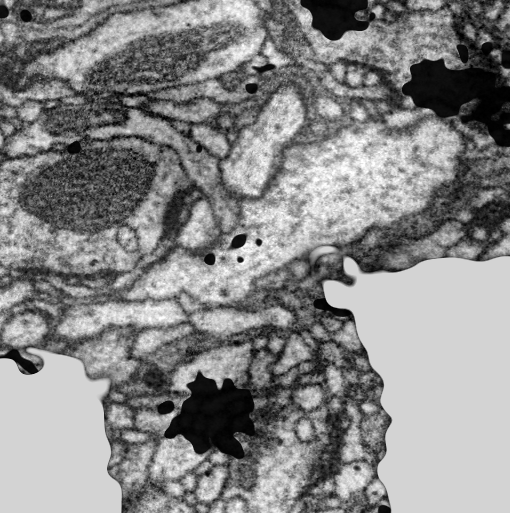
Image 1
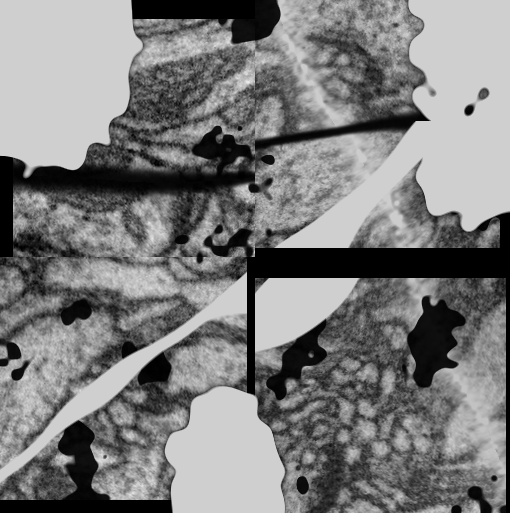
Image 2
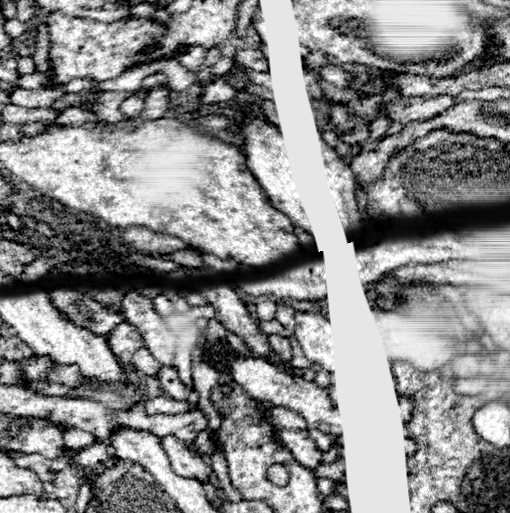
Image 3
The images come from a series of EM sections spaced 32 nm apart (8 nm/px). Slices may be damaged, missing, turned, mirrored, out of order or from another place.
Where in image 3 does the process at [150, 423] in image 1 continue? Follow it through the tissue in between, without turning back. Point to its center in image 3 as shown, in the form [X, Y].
[448, 463]

